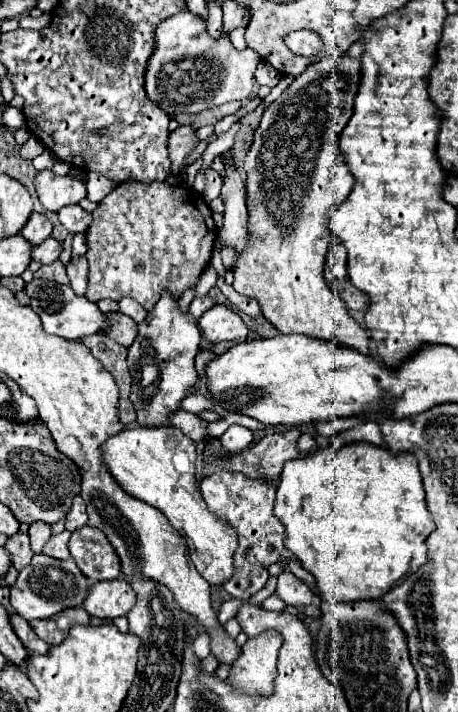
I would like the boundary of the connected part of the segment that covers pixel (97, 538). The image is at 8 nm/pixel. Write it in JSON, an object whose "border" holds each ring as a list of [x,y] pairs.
{"border":[[[83,526],[71,534],[69,552],[79,570],[91,580],[115,580],[121,576],[121,562],[101,530]]]}

